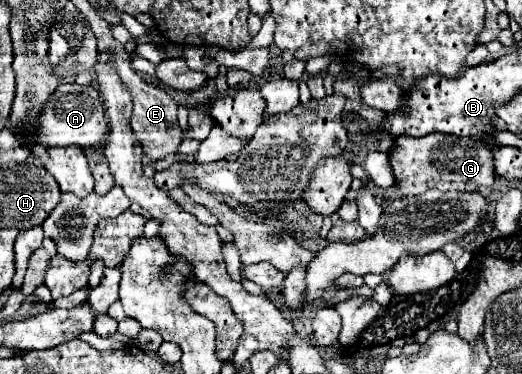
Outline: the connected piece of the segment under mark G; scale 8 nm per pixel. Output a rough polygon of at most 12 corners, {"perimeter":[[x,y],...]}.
{"perimeter":[[446,133],[400,135],[390,165],[402,195],[490,189],[490,149]]}

